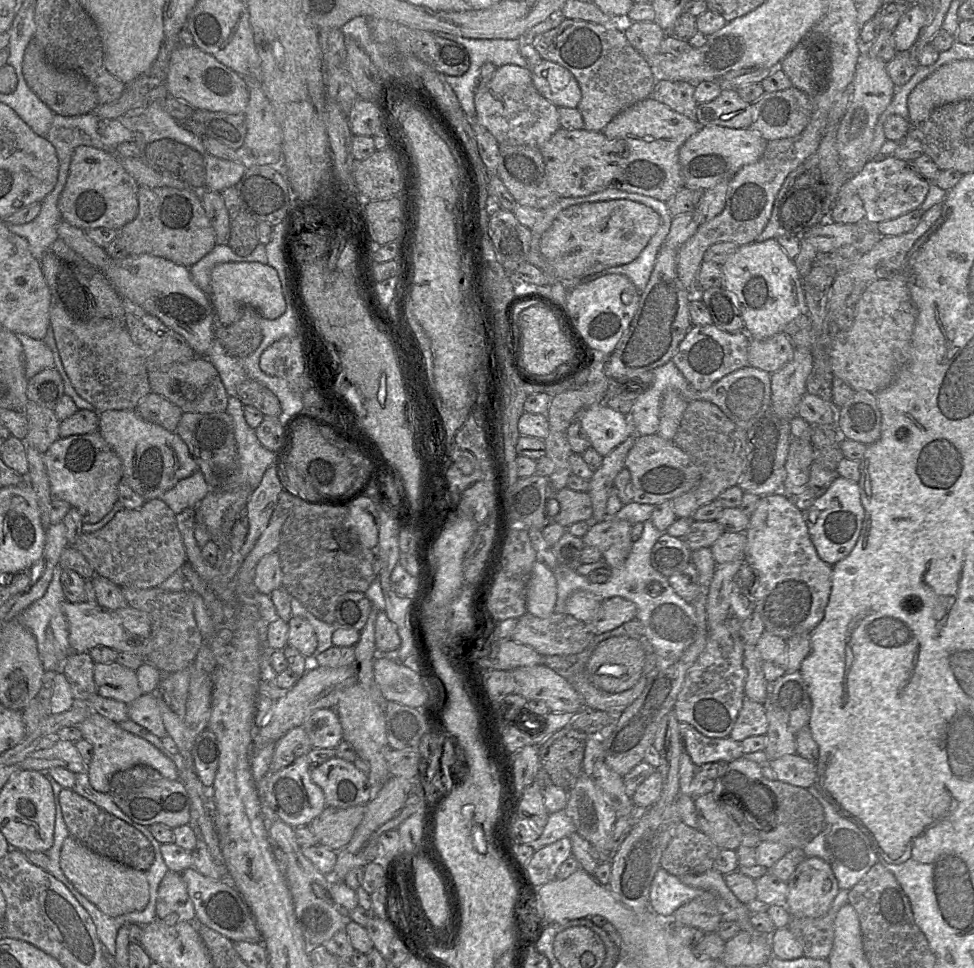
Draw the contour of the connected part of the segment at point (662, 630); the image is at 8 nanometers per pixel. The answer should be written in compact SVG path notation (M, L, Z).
M631 501L628 504L623 505L622 508L615 514L615 516L610 516L610 517L616 517L616 518L619 518L619 519L622 519L622 520L626 520L631 524L634 524L634 523L637 523L637 522L642 522L643 525L644 525L644 528L643 528L642 534L639 537L639 539L633 542L630 553L627 556L623 566L622 567L611 568L611 575L606 582L604 582L604 583L593 583L586 576L583 576L583 575L579 574L578 572L576 572L575 569L572 569L572 568L570 568L570 567L568 567L567 565L564 565L564 564L558 564L554 569L552 569L552 571L554 573L554 576L556 578L556 584L557 584L557 600L556 600L556 605L555 605L554 612L565 613L565 603L566 603L567 598L569 597L569 595L571 593L573 593L575 591L578 591L578 590L589 591L589 592L593 593L594 595L596 595L600 599L600 601L611 598L611 597L614 597L614 596L620 596L620 597L623 597L627 600L632 601L637 606L636 618L638 620L640 620L645 627L646 636L647 636L648 640L650 641L651 645L653 646L653 649L654 649L654 651L657 655L657 658L659 660L660 669L661 669L662 667L668 667L668 666L672 665L673 663L675 663L681 657L681 655L686 650L686 648L692 643L692 641L694 639L695 631L696 631L696 613L695 613L695 610L694 610L694 607L692 606L692 604L688 603L684 599L682 599L674 591L674 589L670 586L670 584L668 582L668 578L666 576L664 576L663 574L661 574L660 572L658 572L656 569L654 569L653 566L651 565L651 550L652 550L652 547L655 544L655 542L657 541L657 539L663 534L663 532L659 531L654 526L654 524L652 523L652 521L650 519L653 508L654 508L654 505L651 505L651 504L640 504L640 503L636 503L636 502Z

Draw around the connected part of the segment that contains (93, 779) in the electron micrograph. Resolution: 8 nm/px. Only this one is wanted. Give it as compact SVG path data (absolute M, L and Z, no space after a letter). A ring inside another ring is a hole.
M93 711L81 724L73 725L80 729L83 738L93 745L93 757L87 767L91 786L98 792L109 793L110 780L119 771L135 765L146 765L157 770L169 780L179 778L179 772L173 760L157 749L153 744L130 732L123 730L118 723Z

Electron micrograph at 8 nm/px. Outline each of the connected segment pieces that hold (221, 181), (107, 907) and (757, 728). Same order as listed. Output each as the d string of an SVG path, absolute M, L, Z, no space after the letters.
M208 153L203 155L206 169L205 189L222 192L235 186L244 175L248 164L241 161L219 159Z
M68 835L63 842L60 864L65 876L75 889L108 916L117 917L134 911L142 911L149 902L146 871L99 855L71 835Z
M745 696L729 737L740 742L747 737L765 735L767 730L768 719L765 704L752 701Z

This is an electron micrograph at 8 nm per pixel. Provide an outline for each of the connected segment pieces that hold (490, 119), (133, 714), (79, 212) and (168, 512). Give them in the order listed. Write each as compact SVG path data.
M513 64L497 67L487 84L478 84L474 103L478 122L496 138L499 145L541 149L561 128L558 108L538 93L529 68Z
M157 692L143 693L128 704L129 719L162 739L167 735L157 704Z
M78 146L71 158L58 208L62 220L81 230L120 230L137 215L138 189L138 184L123 168L116 154L91 146Z
M161 498L148 500L137 509L124 508L101 529L83 532L68 546L83 554L95 574L132 588L159 587L187 561L176 514Z

